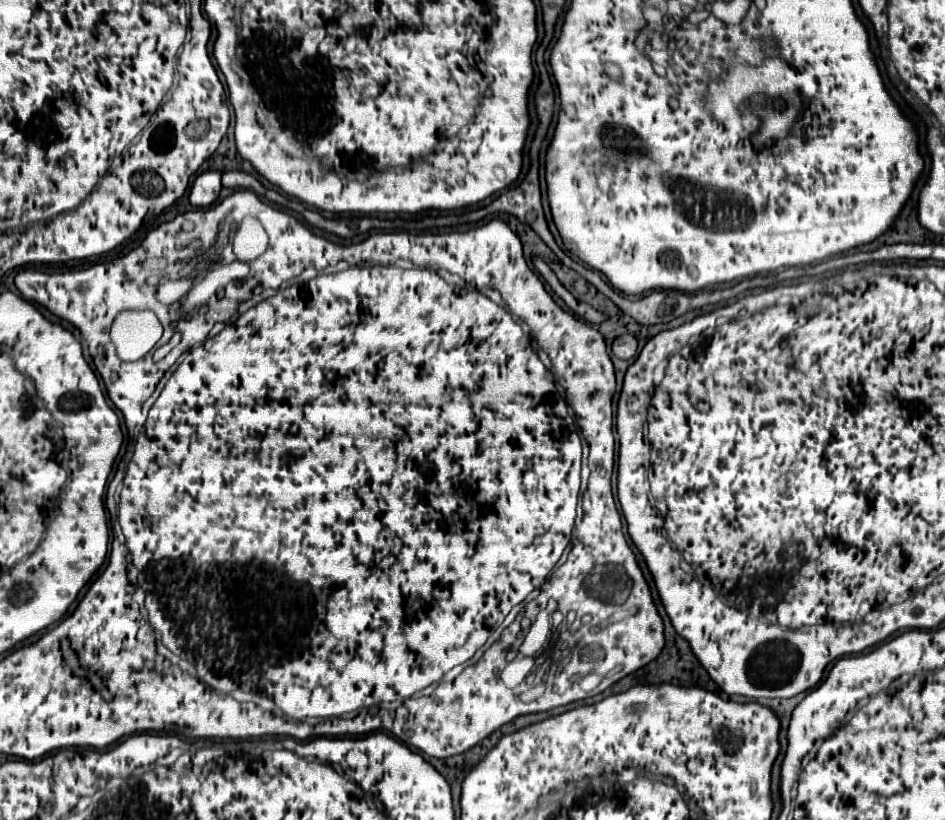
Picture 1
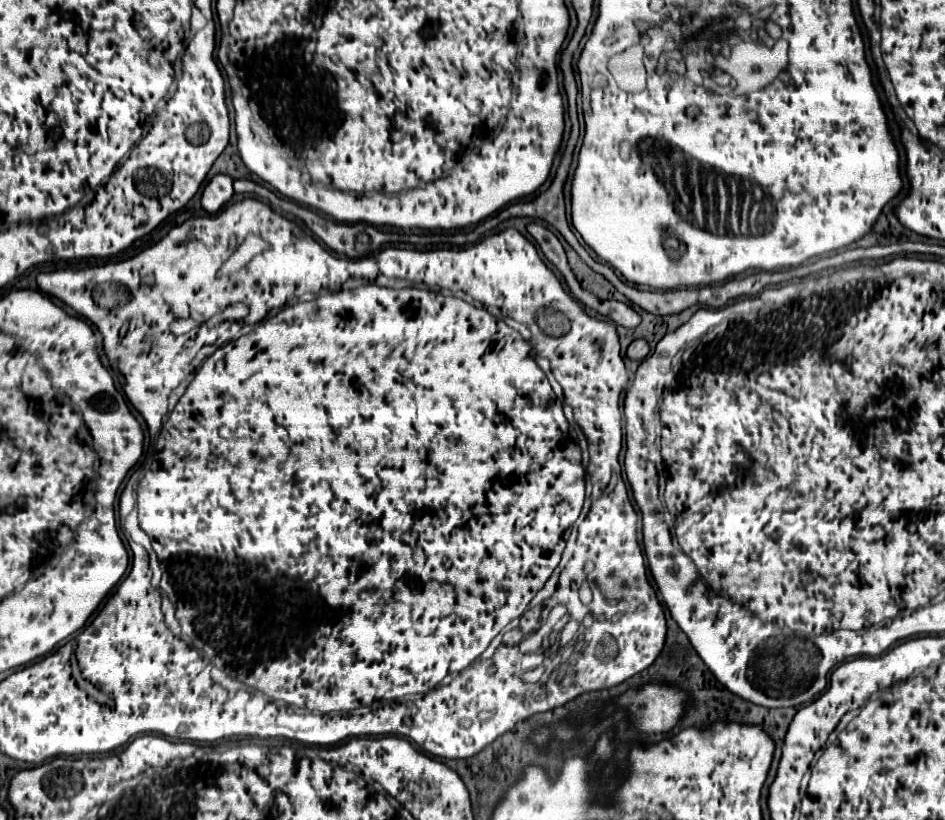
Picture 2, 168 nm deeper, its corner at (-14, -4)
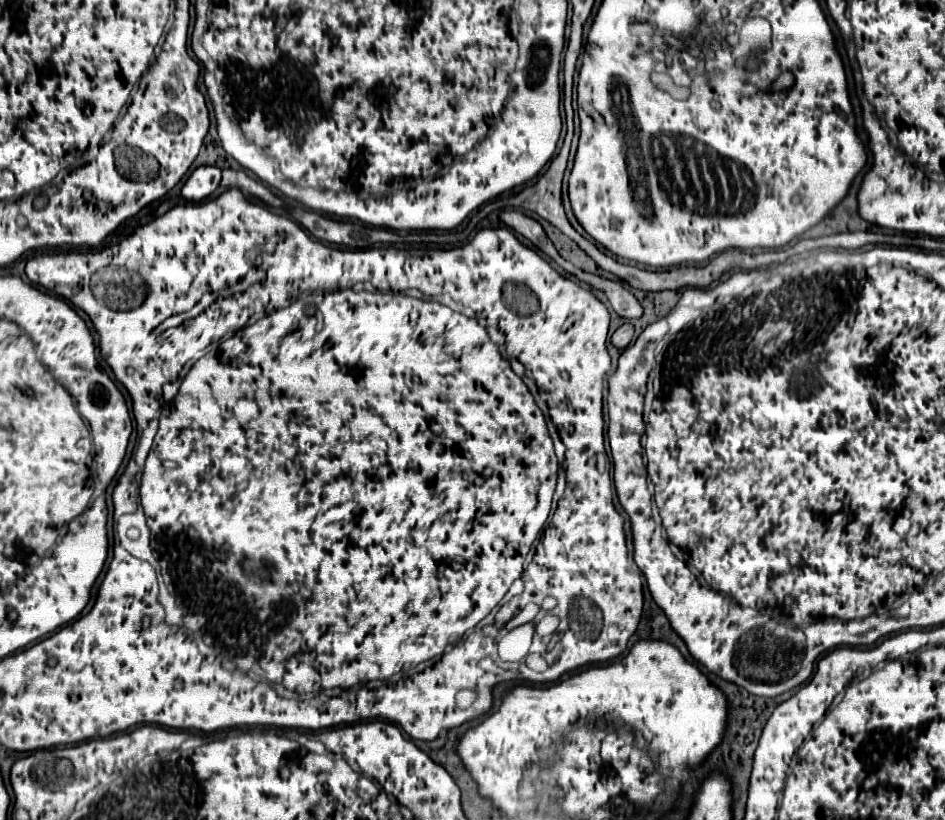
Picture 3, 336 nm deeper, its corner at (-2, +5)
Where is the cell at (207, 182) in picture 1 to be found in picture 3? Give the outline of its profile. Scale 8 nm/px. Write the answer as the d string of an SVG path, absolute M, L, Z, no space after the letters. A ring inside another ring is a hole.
M200 166L196 168L186 184L182 186L182 196L192 202L200 202L208 198L220 184L220 170L214 166Z

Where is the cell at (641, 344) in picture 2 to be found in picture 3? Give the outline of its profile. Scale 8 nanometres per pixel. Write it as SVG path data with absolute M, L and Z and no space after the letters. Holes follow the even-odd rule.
M626 322L626 324L622 324L622 326L612 334L610 342L612 342L612 346L624 350L624 348L632 342L632 334L634 334L634 330L632 330L632 326Z

